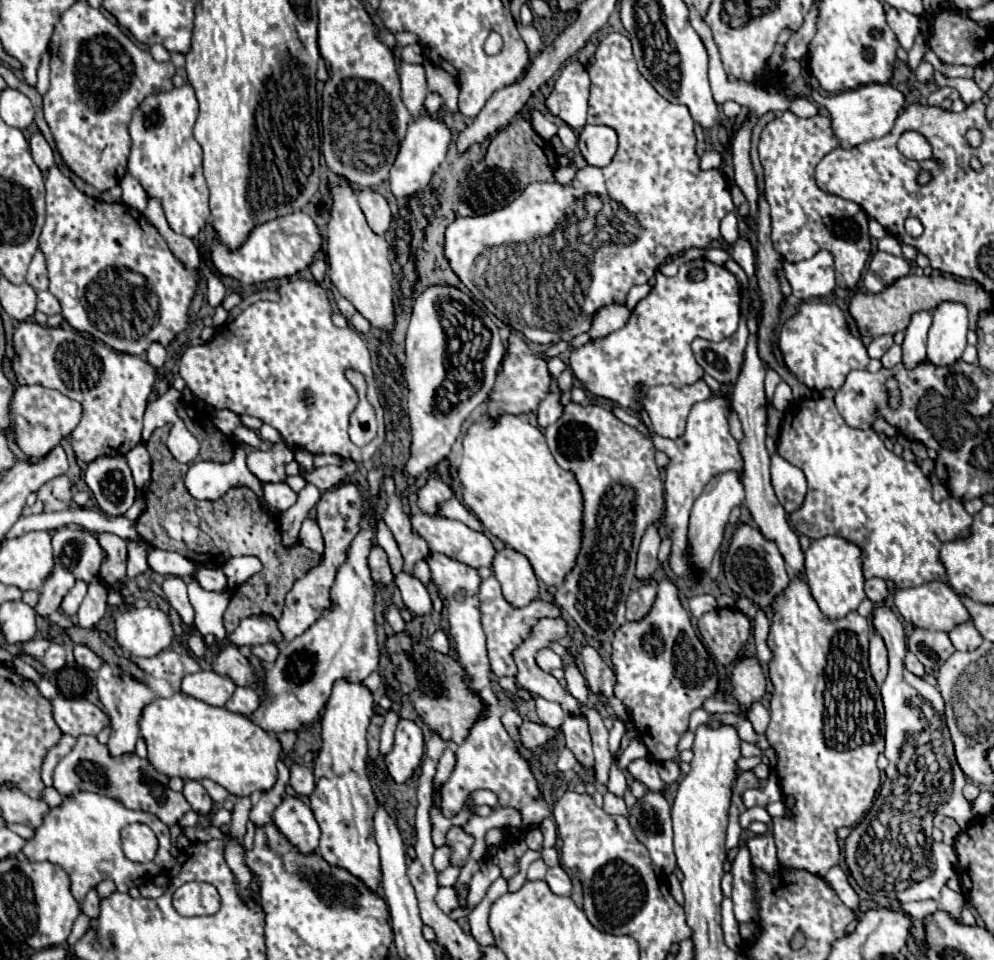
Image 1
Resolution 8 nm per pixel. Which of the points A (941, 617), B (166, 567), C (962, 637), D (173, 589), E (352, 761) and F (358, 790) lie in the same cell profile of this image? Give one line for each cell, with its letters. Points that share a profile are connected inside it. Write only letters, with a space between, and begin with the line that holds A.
A
B
C
D
E F

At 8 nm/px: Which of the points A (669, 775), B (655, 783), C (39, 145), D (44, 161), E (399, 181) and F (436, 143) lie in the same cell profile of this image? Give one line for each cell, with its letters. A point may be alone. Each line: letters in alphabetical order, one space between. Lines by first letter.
A
B
C D
E F

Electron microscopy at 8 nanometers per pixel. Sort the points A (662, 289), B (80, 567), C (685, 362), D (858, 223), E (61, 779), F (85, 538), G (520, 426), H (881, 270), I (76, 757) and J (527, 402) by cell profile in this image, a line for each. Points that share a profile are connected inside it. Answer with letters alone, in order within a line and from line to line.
A C
B F
D
E I
G
H
J

